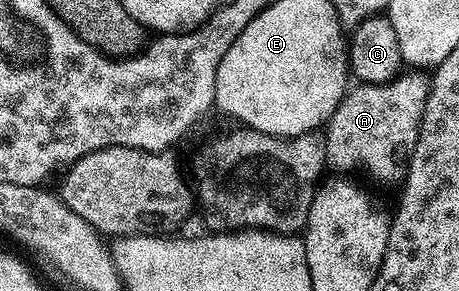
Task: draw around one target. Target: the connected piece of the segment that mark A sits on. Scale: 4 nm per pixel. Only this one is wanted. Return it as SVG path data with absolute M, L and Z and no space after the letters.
M406 70L387 84L355 83L324 125L327 165L338 174L367 172L382 184L397 185L405 177L410 151L418 141L430 81L425 71Z

